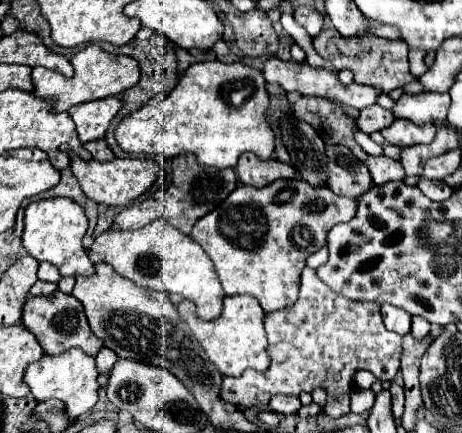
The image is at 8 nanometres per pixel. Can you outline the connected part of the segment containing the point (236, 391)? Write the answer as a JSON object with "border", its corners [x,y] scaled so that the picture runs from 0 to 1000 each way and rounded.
{"border":[[[662,614],[652,630],[647,684],[630,709],[608,718],[591,718],[574,732],[574,764],[582,774],[582,824],[587,843],[569,861],[530,857],[517,871],[483,871],[483,917],[504,935],[535,940],[574,940],[582,921],[600,908],[613,912],[647,912],[652,903],[677,903],[699,894],[712,912],[708,921],[708,958],[738,963],[755,954],[755,908],[764,903],[764,861],[777,852],[803,857],[820,880],[851,880],[864,857],[864,834],[872,820],[872,778],[833,760],[820,704],[812,700],[773,700],[738,686],[716,672],[690,640],[684,626]]]}

